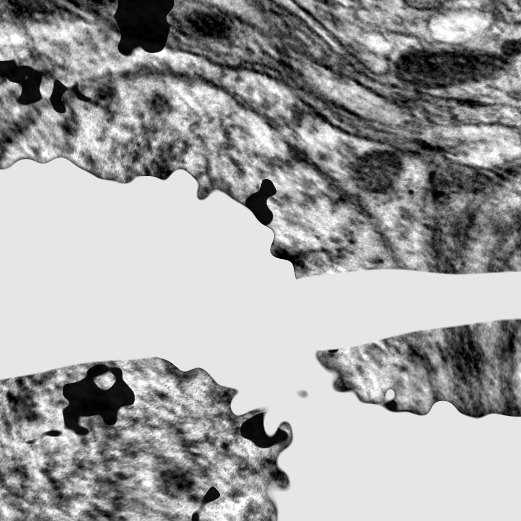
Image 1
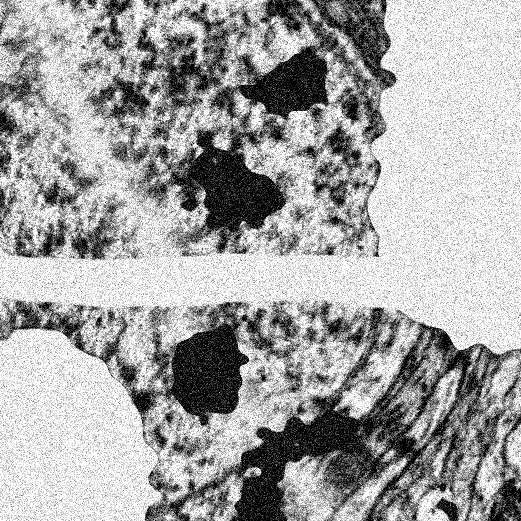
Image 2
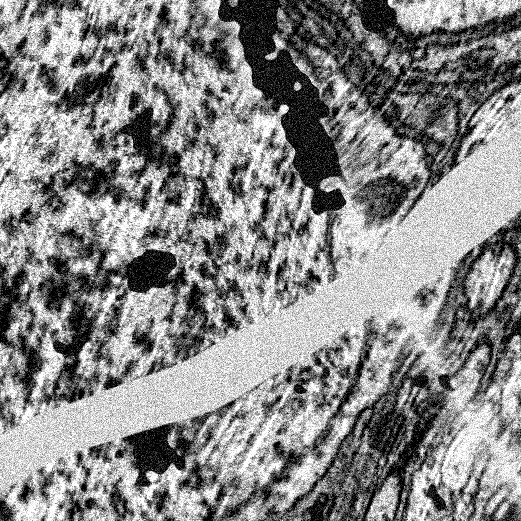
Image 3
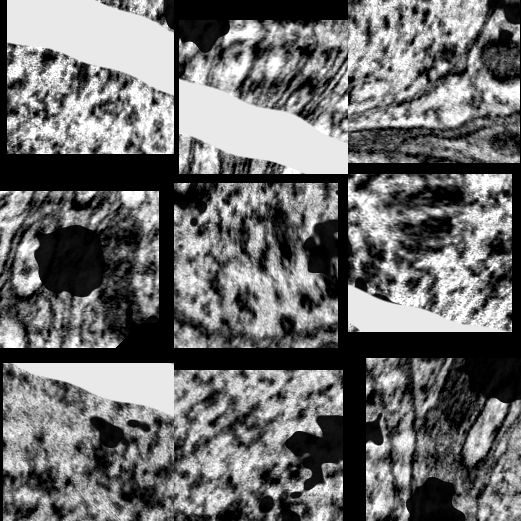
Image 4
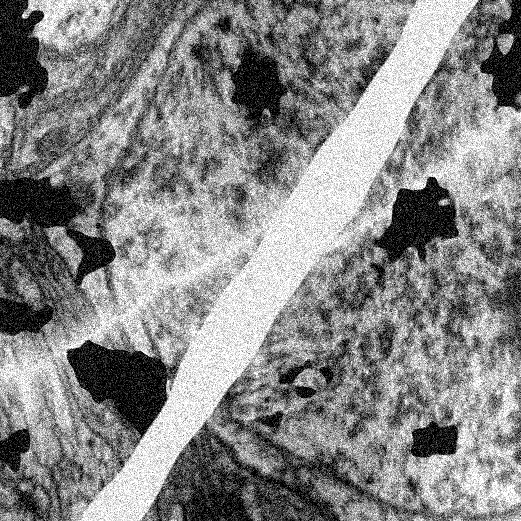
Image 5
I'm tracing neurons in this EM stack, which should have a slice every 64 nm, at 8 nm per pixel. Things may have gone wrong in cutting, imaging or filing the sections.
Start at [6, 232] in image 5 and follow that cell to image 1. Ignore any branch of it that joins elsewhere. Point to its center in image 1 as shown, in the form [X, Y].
[345, 93]

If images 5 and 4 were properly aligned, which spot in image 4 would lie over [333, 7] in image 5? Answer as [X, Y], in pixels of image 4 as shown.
[203, 275]

